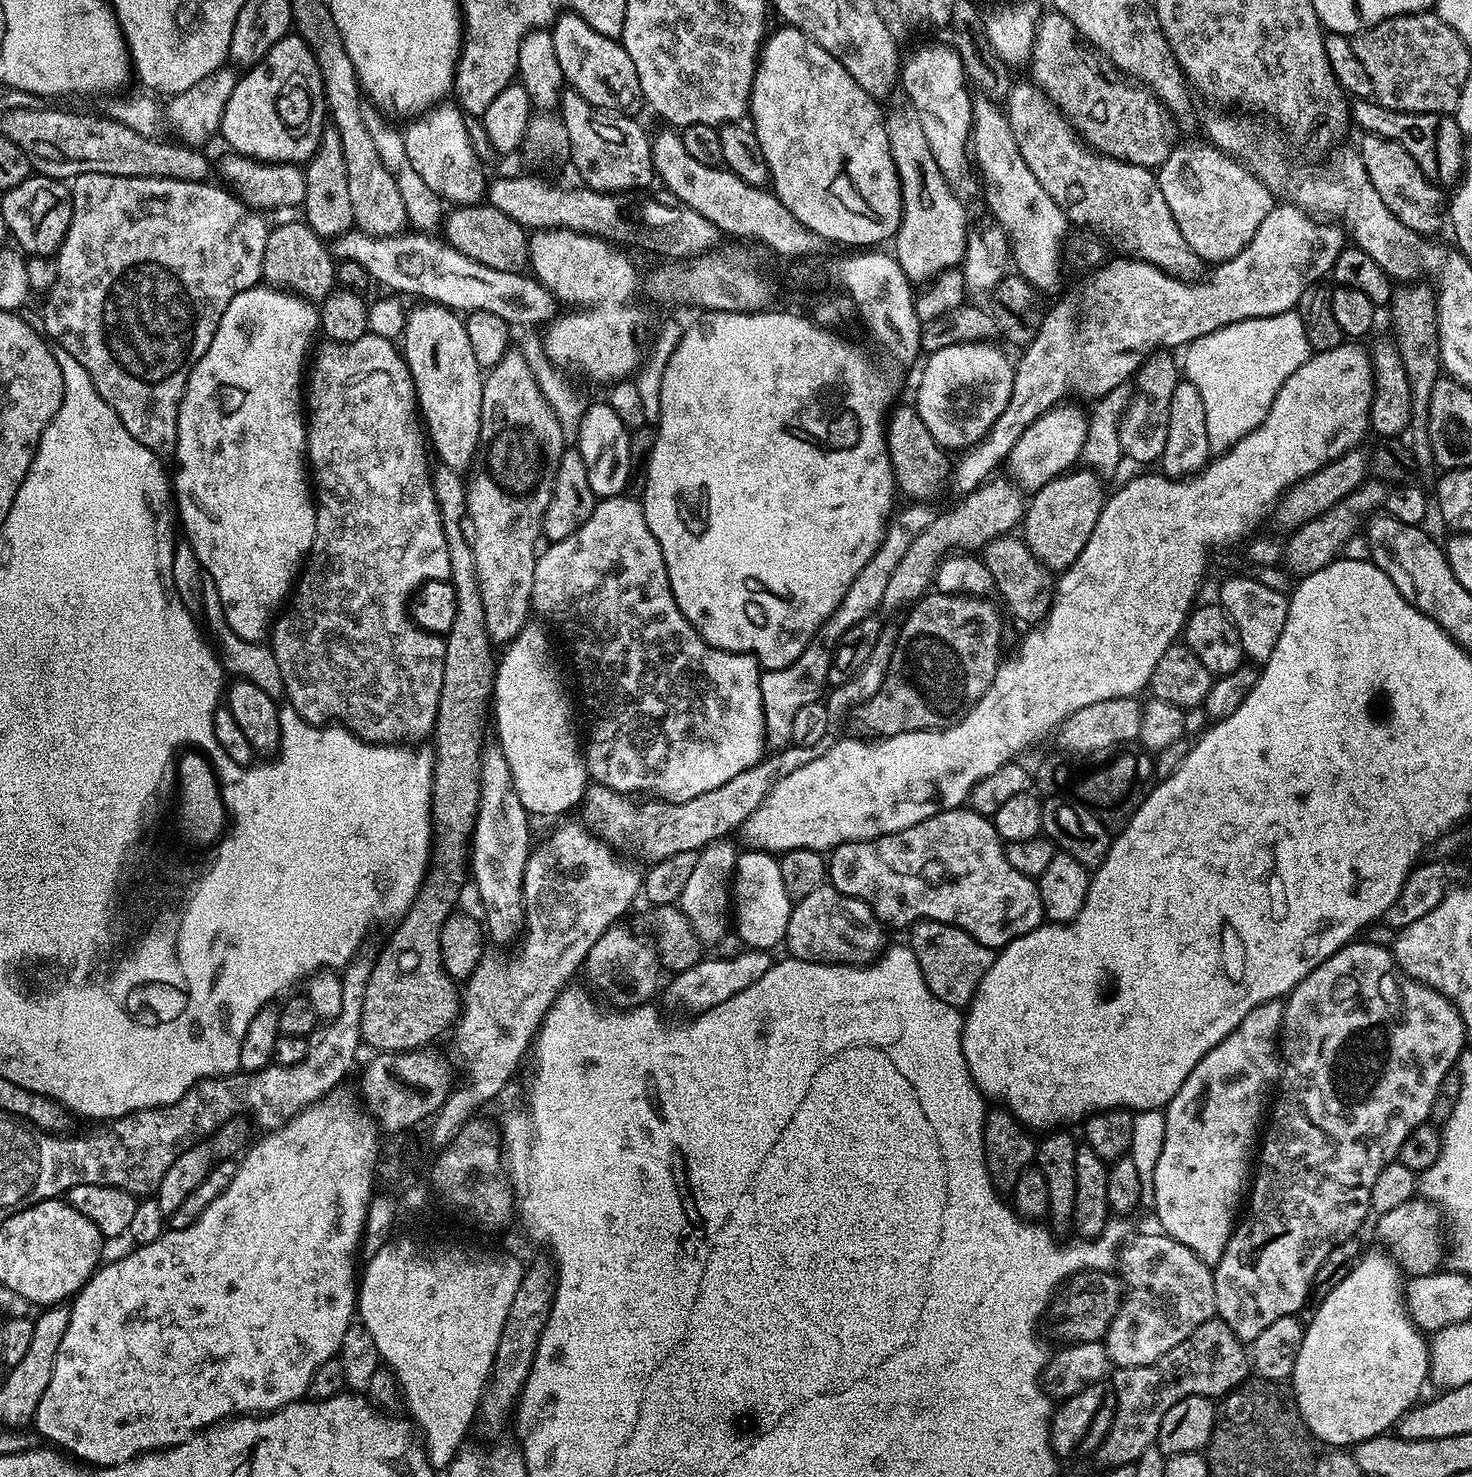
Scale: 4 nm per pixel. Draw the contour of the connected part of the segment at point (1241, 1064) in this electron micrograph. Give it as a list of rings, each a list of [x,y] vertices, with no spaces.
[[[1276,998],[1265,1000],[1254,1010],[1250,1010],[1237,1028],[1222,1042],[1218,1042],[1214,1050],[1207,1052],[1198,1062],[1198,1066],[1194,1066],[1194,1070],[1190,1070],[1178,1094],[1174,1094],[1172,1101],[1166,1105],[1166,1142],[1156,1163],[1154,1177],[1156,1216],[1161,1224],[1159,1227],[1178,1242],[1190,1246],[1190,1250],[1194,1250],[1198,1258],[1202,1258],[1210,1266],[1215,1266],[1222,1258],[1226,1242],[1238,1220],[1236,1207],[1239,1204],[1241,1207],[1242,1197],[1250,1184],[1254,1149],[1266,1116],[1266,1104],[1260,1099],[1268,1087],[1271,1089],[1277,1083],[1282,1067],[1282,1060],[1278,1055],[1278,1037],[1283,1020],[1284,1005]]]

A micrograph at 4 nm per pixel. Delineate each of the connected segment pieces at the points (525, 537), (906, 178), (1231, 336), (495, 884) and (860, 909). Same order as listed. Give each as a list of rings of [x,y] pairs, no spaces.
[[[523,351],[508,352],[492,369],[487,369],[484,376],[484,385],[482,386],[482,418],[480,419],[480,449],[476,453],[476,459],[472,461],[470,471],[466,476],[466,487],[468,490],[468,514],[467,523],[470,525],[470,541],[474,550],[474,562],[476,563],[476,577],[478,578],[478,586],[482,594],[482,610],[485,611],[484,629],[488,632],[488,638],[493,645],[504,646],[509,640],[512,640],[524,629],[525,624],[529,623],[530,609],[532,608],[532,587],[534,586],[534,566],[538,555],[538,547],[536,548],[535,540],[538,541],[542,536],[544,526],[544,511],[550,506],[550,498],[554,490],[554,482],[558,474],[558,466],[560,459],[566,447],[566,433],[562,430],[562,426],[558,422],[556,412],[546,402],[546,398],[542,394],[540,384],[536,380],[536,376],[532,373],[532,367],[528,365],[524,358]]]
[[[908,110],[889,111],[886,116],[886,134],[890,138],[890,154],[900,179],[902,202],[900,225],[894,237],[894,259],[898,266],[902,266],[909,280],[927,282],[963,261],[964,247],[970,235],[968,216],[964,213],[966,204],[952,192],[939,170],[916,115]]]
[[[1283,312],[1277,316],[1253,316],[1250,322],[1228,324],[1206,334],[1203,340],[1187,345],[1184,354],[1188,361],[1186,379],[1198,386],[1198,394],[1202,394],[1206,406],[1208,443],[1213,449],[1223,450],[1260,425],[1260,421],[1266,418],[1269,404],[1274,402],[1277,388],[1284,385],[1284,380],[1290,378],[1300,364],[1308,361],[1310,349],[1308,333],[1302,330],[1299,315]]]
[[[498,742],[485,743],[480,751],[480,766],[479,766],[479,810],[476,812],[476,822],[473,828],[473,835],[470,840],[470,876],[474,878],[474,884],[478,892],[478,896],[482,902],[484,908],[484,914],[486,916],[486,922],[484,926],[486,929],[487,937],[498,943],[495,945],[506,946],[504,944],[512,941],[512,943],[519,937],[519,934],[523,931],[524,926],[524,874],[525,864],[528,861],[528,857],[531,855],[532,841],[530,842],[530,817],[525,807],[522,806],[522,802],[519,801],[518,792],[514,788],[513,775],[510,772],[510,766],[506,762],[506,756],[502,752],[502,748]]]
[[[825,882],[821,884],[818,890],[806,894],[806,898],[793,903],[790,922],[786,926],[783,943],[788,944],[789,950],[792,951],[789,953],[798,960],[863,966],[879,957],[886,944],[884,932],[886,933],[885,925],[881,924],[868,903],[858,896],[846,896],[836,888],[833,888],[831,883]]]

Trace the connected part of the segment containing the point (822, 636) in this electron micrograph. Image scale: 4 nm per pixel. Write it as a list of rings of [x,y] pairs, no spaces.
[[[874,553],[870,562],[862,566],[858,578],[854,578],[850,590],[846,590],[846,598],[838,602],[834,614],[830,614],[828,621],[816,631],[816,635],[812,637],[800,657],[785,668],[761,671],[764,735],[769,749],[781,750],[792,744],[791,730],[795,714],[800,707],[819,701],[825,695],[828,672],[832,669],[832,653],[836,645],[840,643],[840,636],[846,630],[850,630],[850,626],[854,626],[862,618],[873,615],[880,608],[882,594],[886,594],[886,582],[890,582],[890,574],[894,574],[894,566],[898,566],[897,560],[890,564],[890,560],[880,560],[879,554]]]

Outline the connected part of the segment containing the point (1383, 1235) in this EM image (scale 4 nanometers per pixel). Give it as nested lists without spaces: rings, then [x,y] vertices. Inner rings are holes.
[[[1423,1198],[1407,1200],[1402,1206],[1379,1213],[1377,1220],[1380,1220],[1376,1224],[1377,1238],[1409,1277],[1430,1275],[1443,1265],[1440,1264],[1443,1260],[1445,1263],[1446,1232],[1442,1227],[1442,1213],[1432,1201]]]

